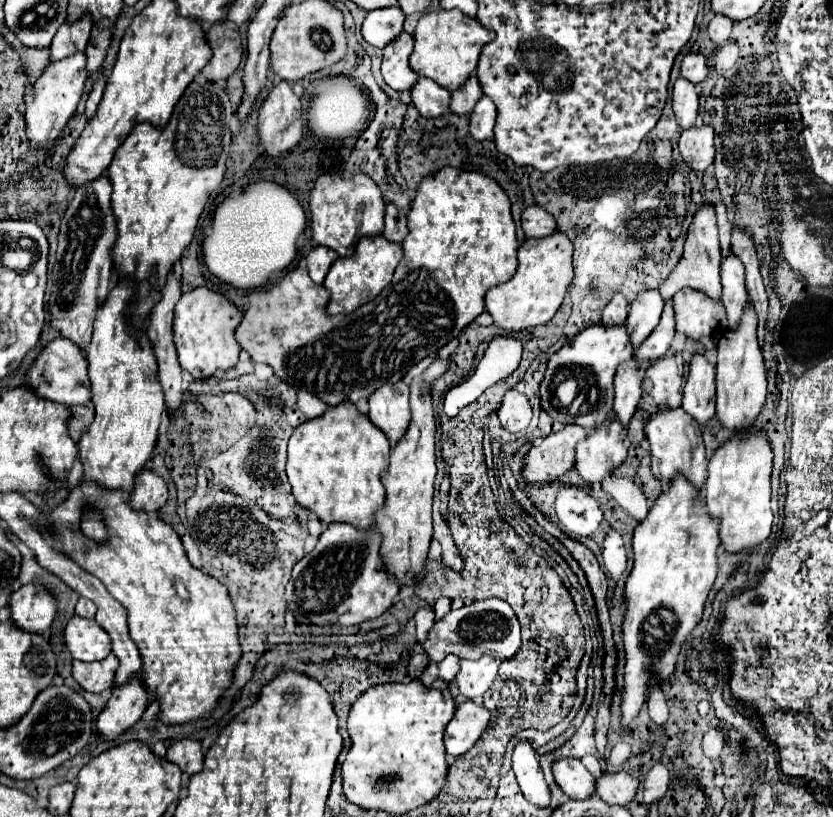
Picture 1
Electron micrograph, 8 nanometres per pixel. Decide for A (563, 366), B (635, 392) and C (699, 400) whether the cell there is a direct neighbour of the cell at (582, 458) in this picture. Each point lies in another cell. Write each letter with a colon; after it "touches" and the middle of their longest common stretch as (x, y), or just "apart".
A: touches (598, 425)
B: touches (618, 421)
C: apart

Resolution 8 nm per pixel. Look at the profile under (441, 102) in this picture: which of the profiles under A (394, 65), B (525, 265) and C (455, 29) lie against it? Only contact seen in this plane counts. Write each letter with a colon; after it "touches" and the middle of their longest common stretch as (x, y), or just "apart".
A: touches (413, 84)
B: apart
C: touches (436, 82)

